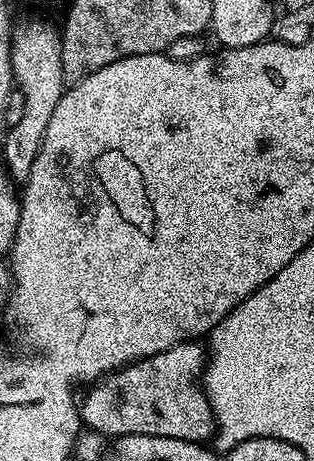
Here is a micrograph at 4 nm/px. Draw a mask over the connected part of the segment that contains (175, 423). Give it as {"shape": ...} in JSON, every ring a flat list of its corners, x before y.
{"shape":[[189,341,119,367,85,390,89,391,82,395,79,404,80,418,104,437,152,434,203,444,216,434,216,418,202,386,205,366,205,348,199,342]]}

